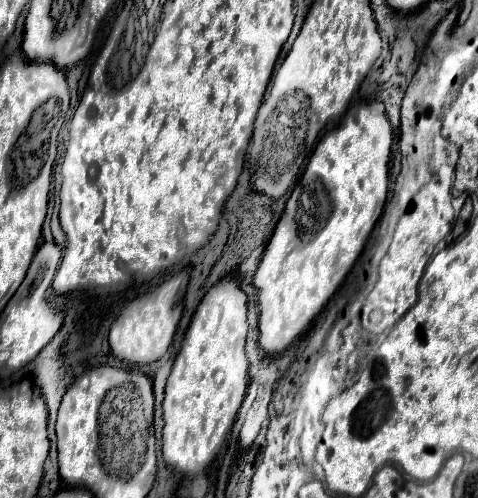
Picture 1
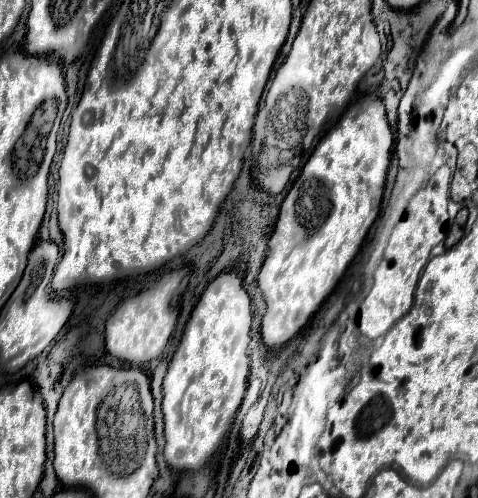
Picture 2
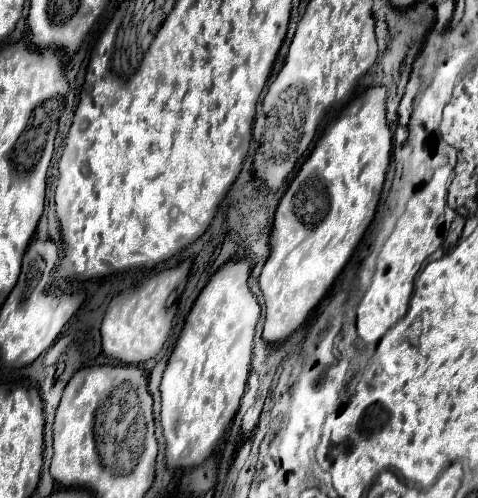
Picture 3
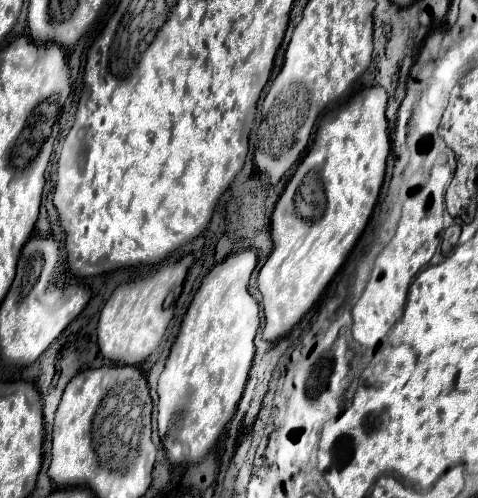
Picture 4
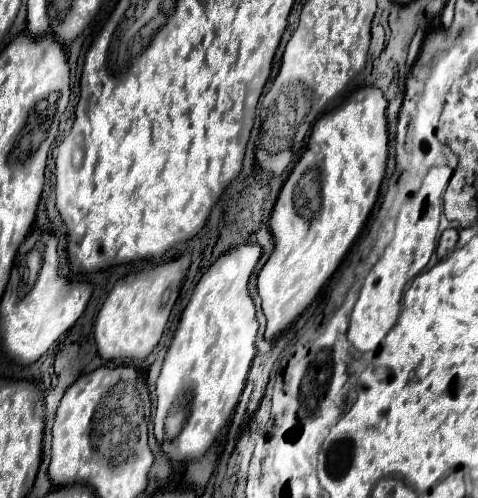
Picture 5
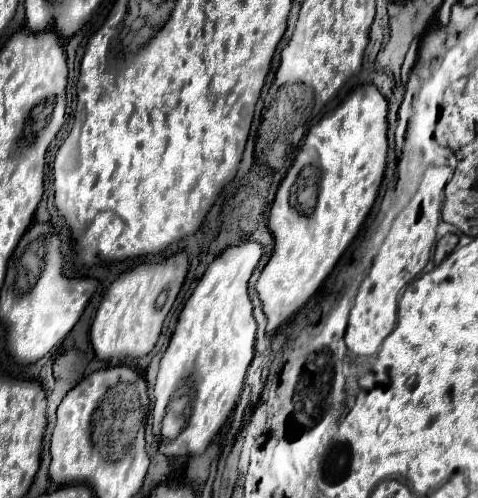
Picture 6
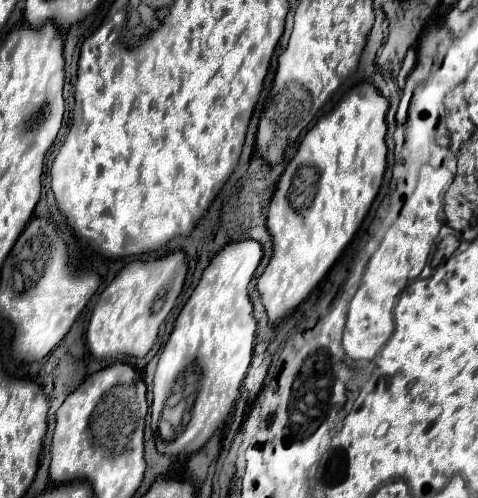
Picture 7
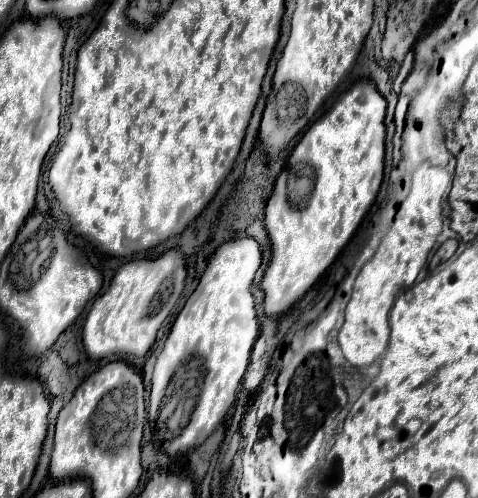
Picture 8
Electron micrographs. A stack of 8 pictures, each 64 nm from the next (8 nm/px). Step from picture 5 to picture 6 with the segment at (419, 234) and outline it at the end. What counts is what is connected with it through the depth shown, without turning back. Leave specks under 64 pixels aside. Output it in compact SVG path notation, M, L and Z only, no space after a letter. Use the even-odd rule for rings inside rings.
M430 166L422 178L422 184L410 204L396 216L392 230L382 244L374 266L368 274L372 288L360 288L356 302L350 310L350 320L346 328L346 346L356 356L370 356L374 354L382 340L394 330L396 324L396 310L398 310L398 292L414 280L424 266L428 264L430 250L436 242L436 226L440 222L442 210L442 196L448 180L452 178L452 170L448 166Z

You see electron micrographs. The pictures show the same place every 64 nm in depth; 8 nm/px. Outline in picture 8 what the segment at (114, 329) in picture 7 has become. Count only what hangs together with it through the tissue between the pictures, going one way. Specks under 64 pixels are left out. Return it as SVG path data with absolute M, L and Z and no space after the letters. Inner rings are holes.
M170 250L156 260L132 260L118 268L116 276L112 278L110 288L102 296L96 298L84 324L82 342L90 358L102 360L110 354L144 356L150 350L150 346L156 340L158 328L162 326L164 318L170 312L164 306L162 310L154 314L150 304L154 296L158 294L162 282L168 280L180 266L184 268L184 256L178 250Z

